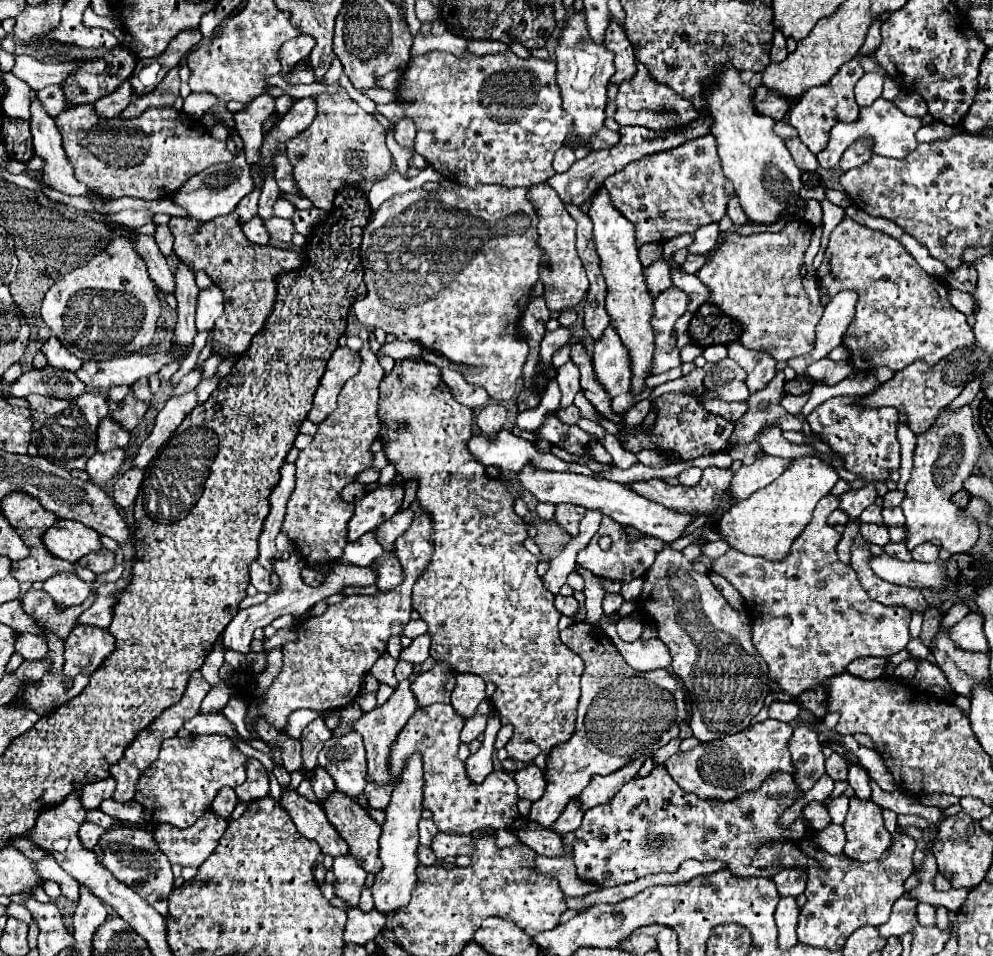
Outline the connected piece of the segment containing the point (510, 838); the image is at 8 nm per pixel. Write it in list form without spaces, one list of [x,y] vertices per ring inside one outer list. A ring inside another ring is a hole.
[[[497,830],[495,842],[497,842],[497,848],[503,850],[503,848],[507,848],[507,846],[515,846],[515,844],[519,844],[519,838],[517,838],[515,834],[511,834],[509,830]]]

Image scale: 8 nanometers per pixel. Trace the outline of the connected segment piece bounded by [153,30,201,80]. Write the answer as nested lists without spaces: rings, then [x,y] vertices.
[[[191,30],[191,32],[179,34],[179,36],[167,46],[165,54],[153,58],[153,60],[157,60],[157,62],[161,64],[161,72],[157,74],[157,78],[161,80],[171,68],[179,66],[181,60],[187,56],[187,52],[189,52],[195,44],[199,44],[199,42],[201,42],[201,32],[199,32],[199,30]]]

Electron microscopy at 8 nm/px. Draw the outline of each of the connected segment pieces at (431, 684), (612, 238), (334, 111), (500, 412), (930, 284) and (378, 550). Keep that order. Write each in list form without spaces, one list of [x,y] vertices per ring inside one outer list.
[[[435,660],[435,666],[431,670],[419,672],[417,678],[413,680],[413,694],[417,694],[419,706],[425,708],[435,702],[449,704],[451,694],[443,688],[445,680],[449,680],[449,678],[453,678],[453,670],[443,660]]]
[[[605,186],[597,188],[591,200],[589,218],[593,222],[595,248],[601,258],[601,274],[607,284],[607,300],[605,300],[607,314],[623,346],[629,350],[631,372],[633,372],[629,392],[633,396],[639,396],[647,388],[645,380],[651,376],[651,364],[653,364],[653,352],[655,352],[655,332],[651,326],[653,296],[645,282],[645,266],[639,260],[639,248],[635,242],[635,226],[613,206]]]
[[[341,84],[335,94],[317,94],[313,100],[317,104],[317,116],[307,130],[287,144],[287,158],[303,196],[317,208],[329,212],[339,186],[355,186],[365,192],[367,184],[381,180],[393,170],[393,158],[385,144],[385,128],[367,114]]]
[[[487,404],[479,414],[477,414],[477,426],[481,428],[481,434],[487,438],[493,438],[497,430],[503,428],[507,420],[507,408],[503,404]]]
[[[849,216],[831,232],[815,280],[829,298],[839,290],[855,290],[859,294],[857,314],[843,336],[843,346],[851,356],[857,356],[849,358],[857,372],[871,372],[879,366],[889,366],[895,372],[915,360],[935,366],[953,350],[975,344],[967,316],[953,308],[947,298],[947,286],[919,268],[899,240],[861,226]]]
[[[371,530],[345,546],[341,562],[349,562],[355,566],[369,566],[373,562],[373,558],[379,558],[383,552],[385,550],[383,550],[381,542],[377,540],[375,530]]]

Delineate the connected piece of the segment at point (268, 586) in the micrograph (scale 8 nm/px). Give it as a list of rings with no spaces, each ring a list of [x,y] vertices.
[[[253,562],[253,566],[251,566],[251,574],[249,574],[249,576],[251,576],[251,584],[255,586],[255,590],[265,592],[265,594],[275,594],[277,586],[273,586],[273,584],[271,584],[269,572],[267,572],[261,564]]]

